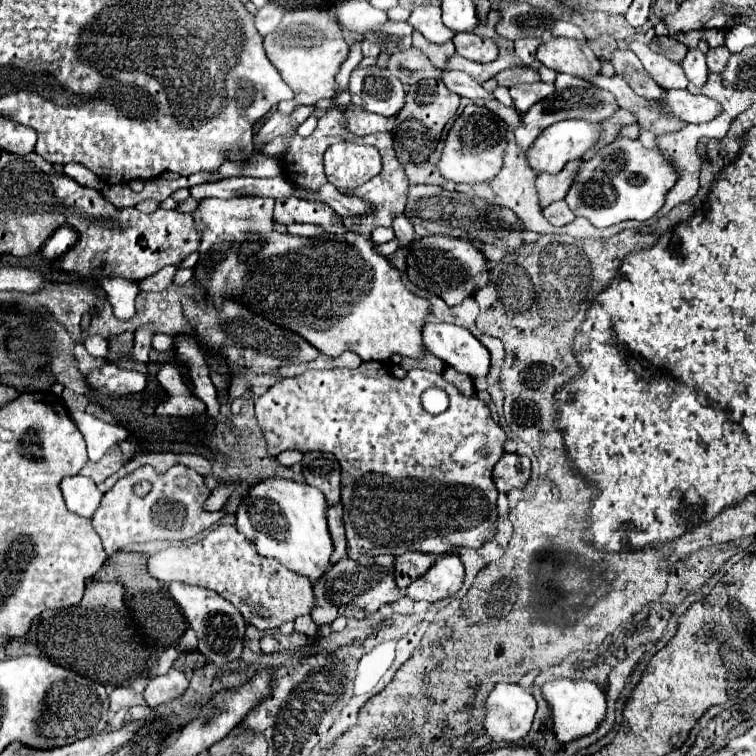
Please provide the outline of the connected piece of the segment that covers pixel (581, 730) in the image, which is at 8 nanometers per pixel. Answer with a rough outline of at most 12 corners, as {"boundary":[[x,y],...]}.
{"boundary":[[588,679],[542,685],[558,743],[592,733],[606,715]]}

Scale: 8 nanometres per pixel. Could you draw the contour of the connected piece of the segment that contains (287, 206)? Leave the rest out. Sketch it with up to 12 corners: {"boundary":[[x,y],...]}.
{"boundary":[[276,199],[274,221],[316,223],[328,233],[348,231],[320,201]]}

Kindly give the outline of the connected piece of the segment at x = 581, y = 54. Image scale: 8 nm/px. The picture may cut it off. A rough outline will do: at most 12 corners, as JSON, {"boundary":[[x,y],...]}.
{"boundary":[[552,37],[536,59],[554,71],[588,79],[600,71],[590,45]]}

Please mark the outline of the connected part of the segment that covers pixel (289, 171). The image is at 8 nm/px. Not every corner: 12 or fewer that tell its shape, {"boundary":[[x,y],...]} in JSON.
{"boundary":[[328,109],[310,137],[290,137],[282,175],[320,189],[324,151],[354,135],[344,113]]}

